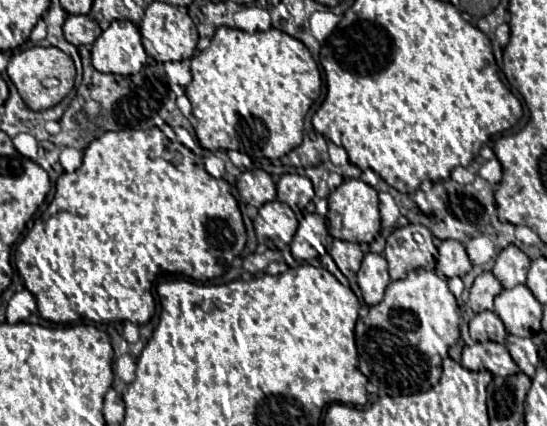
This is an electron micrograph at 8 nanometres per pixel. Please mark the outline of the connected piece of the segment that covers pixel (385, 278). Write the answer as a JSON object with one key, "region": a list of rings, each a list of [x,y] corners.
{"region":[[[366,254],[362,260],[362,268],[358,270],[358,286],[362,290],[362,298],[368,306],[376,306],[382,302],[386,286],[390,284],[388,262],[382,254]]]}

